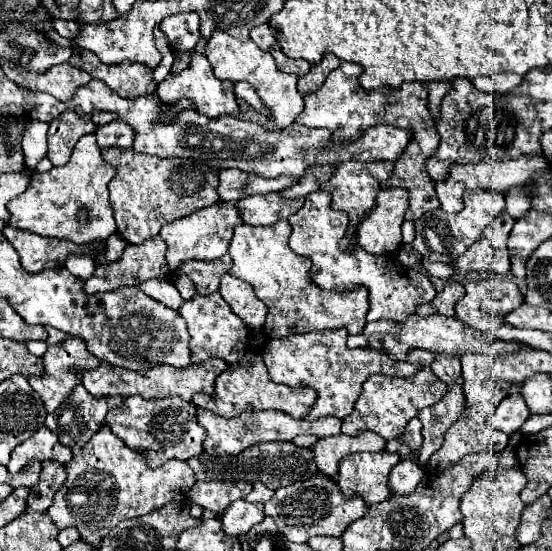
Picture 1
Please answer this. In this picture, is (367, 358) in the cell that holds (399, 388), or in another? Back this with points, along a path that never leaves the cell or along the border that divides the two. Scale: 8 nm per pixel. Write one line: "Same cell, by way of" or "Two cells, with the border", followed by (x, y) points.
Two cells, with the border (342, 420), (348, 418), (354, 412), (354, 405), (362, 392), (364, 381), (370, 375), (382, 374), (408, 378), (416, 375), (424, 367), (430, 366)

